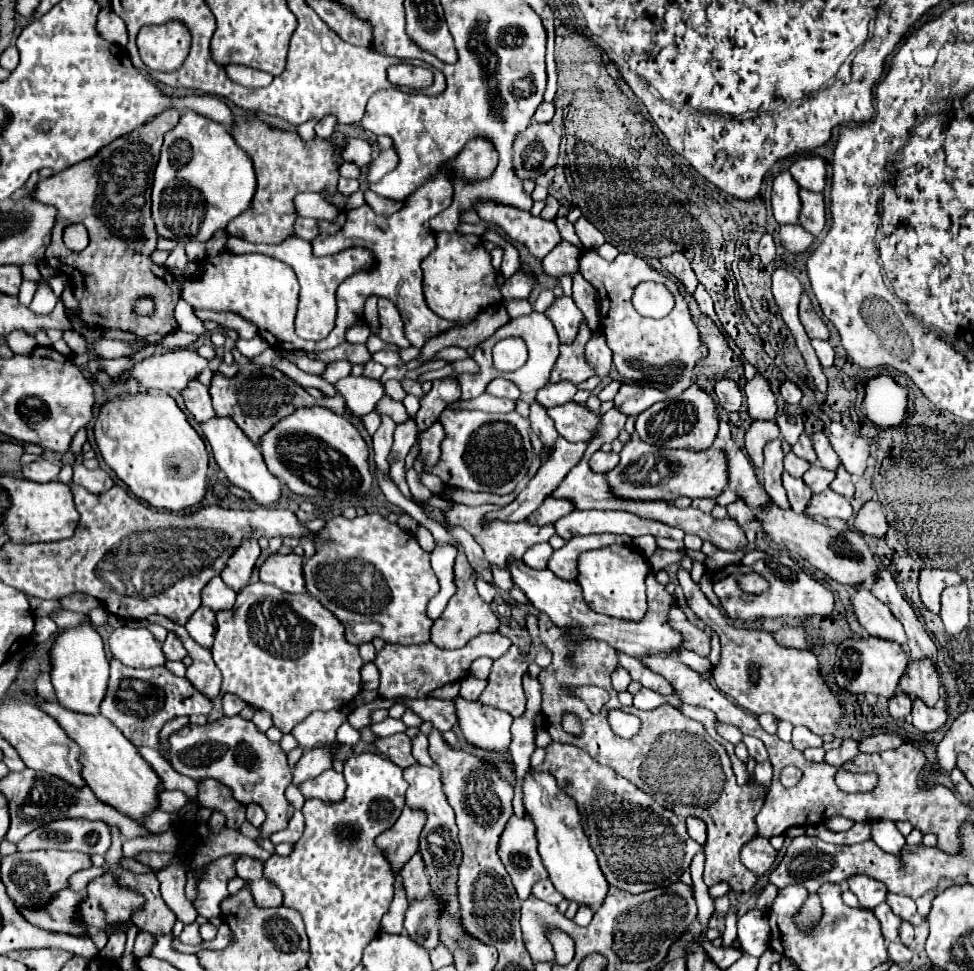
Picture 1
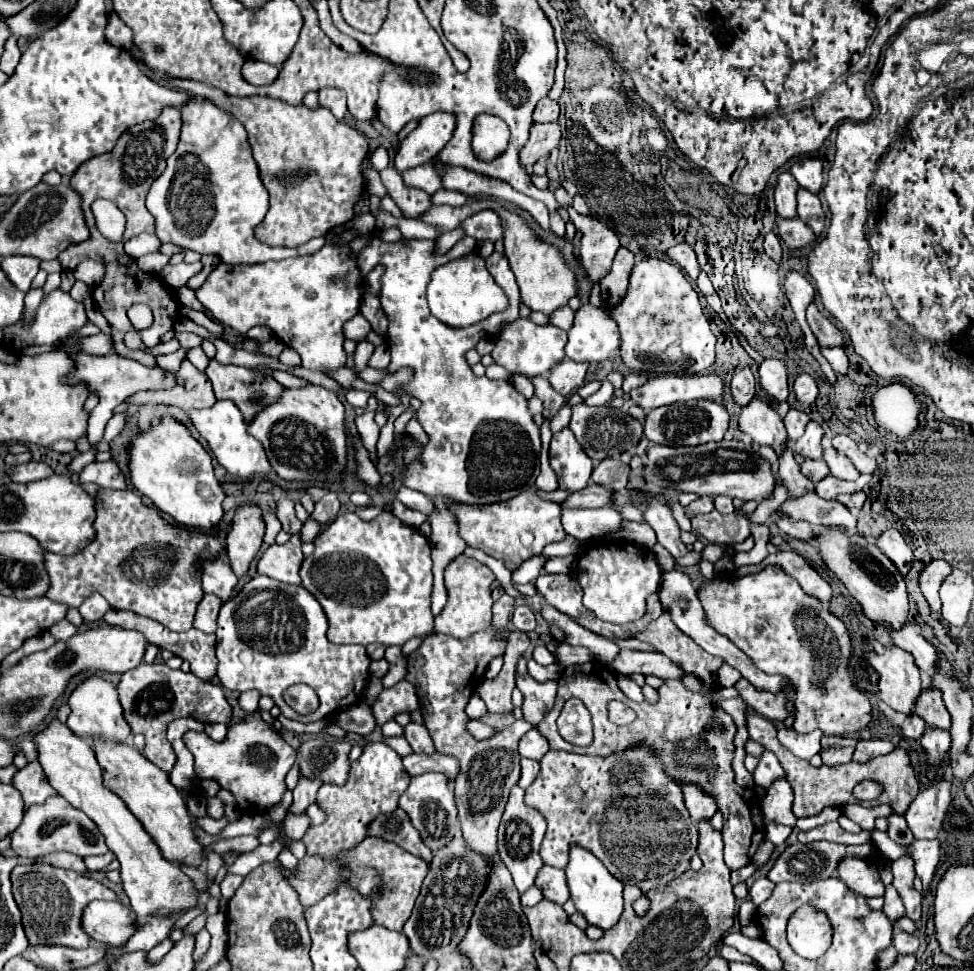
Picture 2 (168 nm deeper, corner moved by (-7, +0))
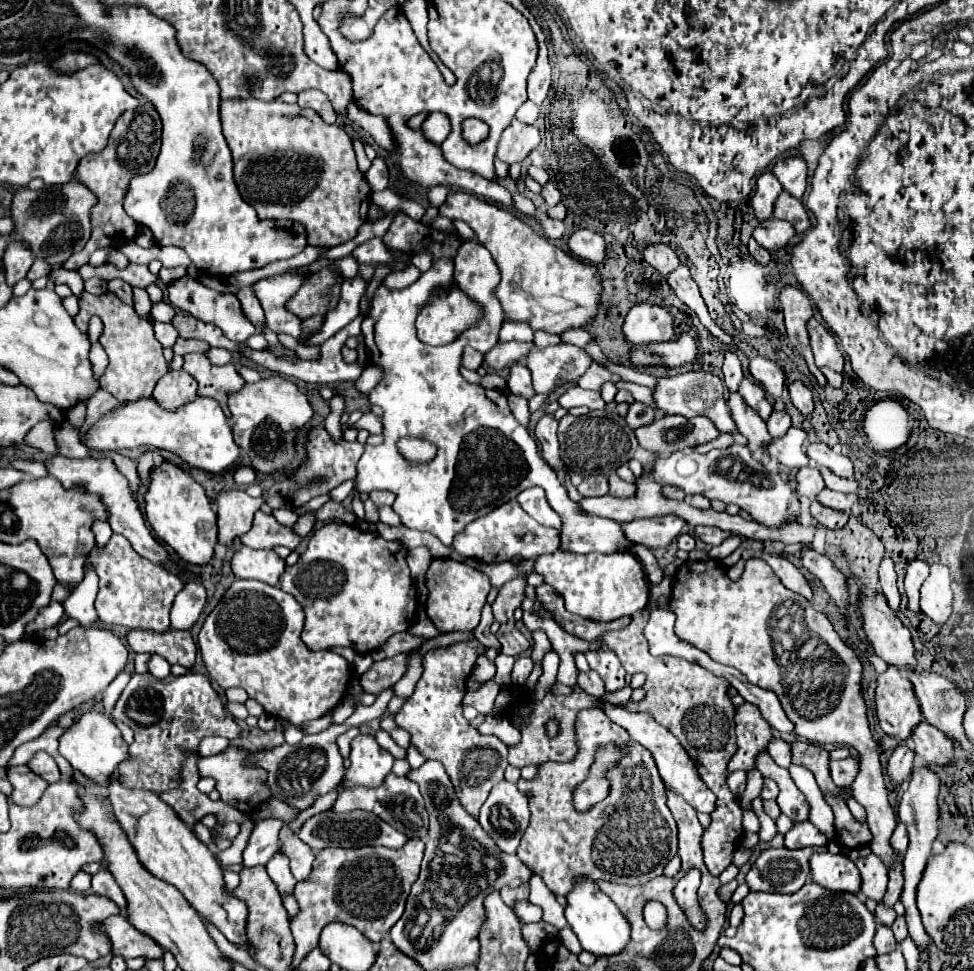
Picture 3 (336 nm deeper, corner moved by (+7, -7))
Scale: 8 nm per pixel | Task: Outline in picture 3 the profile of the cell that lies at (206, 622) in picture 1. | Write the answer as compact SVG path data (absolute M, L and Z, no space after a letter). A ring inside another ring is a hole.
M189 581L185 583L183 591L175 597L175 603L173 603L173 609L171 609L171 629L191 629L203 607L205 607L205 587L195 583L195 581Z

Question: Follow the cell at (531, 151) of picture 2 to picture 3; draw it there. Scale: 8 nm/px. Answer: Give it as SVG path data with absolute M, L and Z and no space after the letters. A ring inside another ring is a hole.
M517 119L503 131L497 159L505 163L521 163L537 145L539 145L539 129L535 125L523 125Z

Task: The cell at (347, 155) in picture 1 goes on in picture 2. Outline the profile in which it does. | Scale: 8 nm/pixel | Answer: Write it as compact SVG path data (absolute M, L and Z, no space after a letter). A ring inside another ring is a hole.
M383 146L377 148L377 150L373 152L373 156L371 156L371 164L373 164L375 170L383 170L383 168L387 168L387 164L389 164L389 154L387 154L387 150L385 150Z

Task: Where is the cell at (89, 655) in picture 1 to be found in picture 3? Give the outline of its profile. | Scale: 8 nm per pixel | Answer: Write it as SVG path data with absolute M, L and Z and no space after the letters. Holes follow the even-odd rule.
M89 709L73 725L59 737L59 753L71 763L71 767L83 773L97 785L107 785L109 775L117 771L117 763L127 757L127 743L121 737L119 727L111 721L111 717L103 711Z

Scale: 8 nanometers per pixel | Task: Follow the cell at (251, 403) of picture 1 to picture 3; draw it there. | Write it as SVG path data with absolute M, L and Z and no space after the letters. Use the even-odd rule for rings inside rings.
M187 355L183 369L199 383L199 395L217 399L223 413L231 417L227 409L227 397L229 393L235 393L245 385L245 379L239 375L235 365L227 363L223 367L217 367L217 365L211 365L205 355Z

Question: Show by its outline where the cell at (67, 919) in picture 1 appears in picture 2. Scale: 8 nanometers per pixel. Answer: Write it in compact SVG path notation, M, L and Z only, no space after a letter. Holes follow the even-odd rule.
M91 902L83 912L83 930L105 946L121 946L135 934L139 922L121 902Z

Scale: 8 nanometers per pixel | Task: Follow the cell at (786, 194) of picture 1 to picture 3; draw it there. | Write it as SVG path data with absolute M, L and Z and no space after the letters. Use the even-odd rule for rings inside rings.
M765 171L757 179L755 197L751 199L751 205L753 205L755 217L759 221L765 221L765 219L773 217L773 207L775 207L775 201L777 201L781 191L783 191L783 187L781 187L781 183L777 183L777 177L771 171Z

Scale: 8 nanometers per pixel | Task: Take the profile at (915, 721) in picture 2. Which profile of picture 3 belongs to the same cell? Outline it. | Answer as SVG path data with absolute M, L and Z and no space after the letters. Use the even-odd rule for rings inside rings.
M899 743L895 747L893 755L889 757L889 765L887 765L887 771L895 783L903 783L909 779L913 763L915 763L913 759L915 759L915 751L909 749L905 743Z

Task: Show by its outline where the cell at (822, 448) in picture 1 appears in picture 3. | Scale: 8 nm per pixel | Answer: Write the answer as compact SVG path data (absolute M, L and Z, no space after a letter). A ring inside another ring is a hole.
M819 467L821 471L821 477L825 481L825 485L833 491L841 491L841 493L855 493L857 491L857 481L855 479L843 479L843 477L837 477L833 475L833 471L829 471L827 467Z

